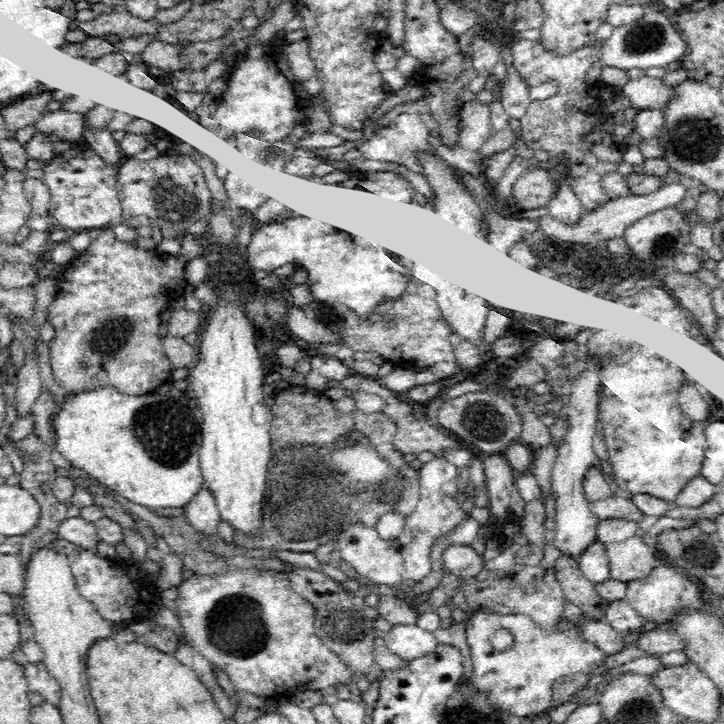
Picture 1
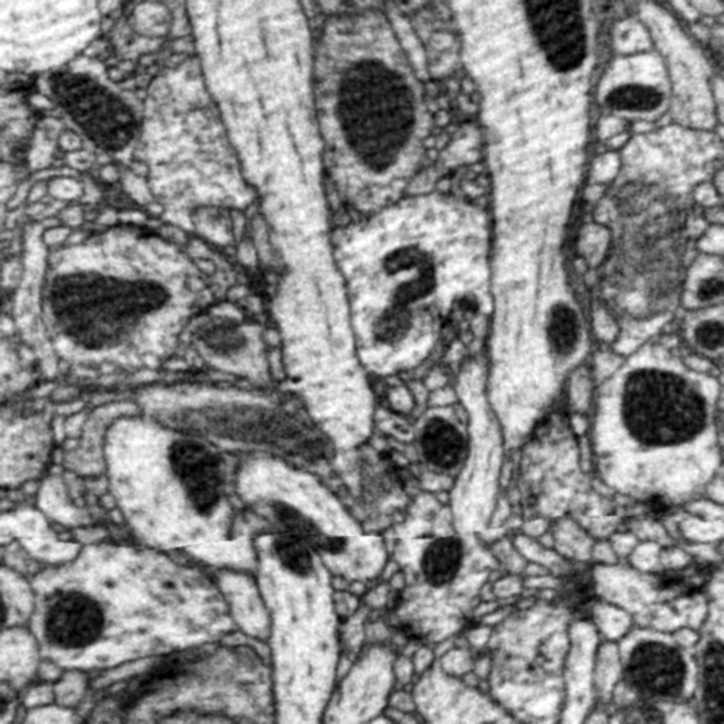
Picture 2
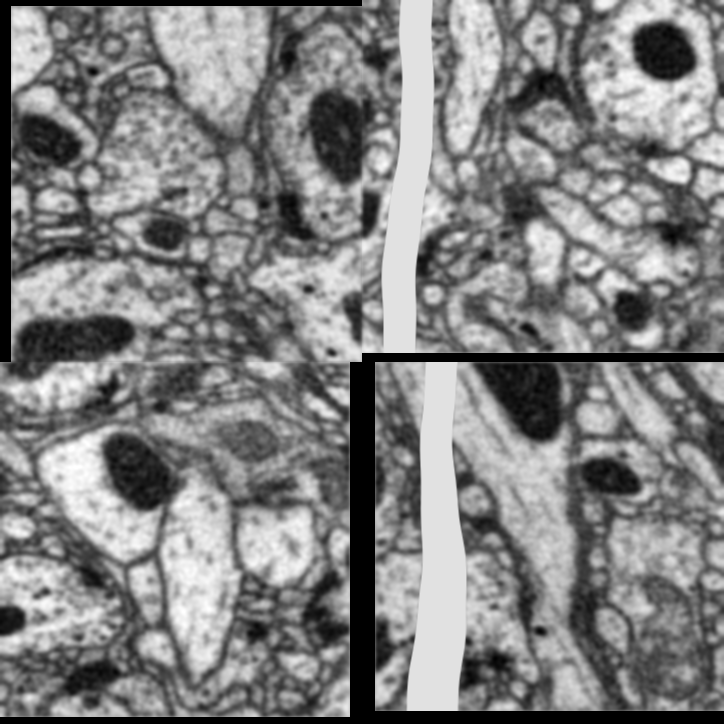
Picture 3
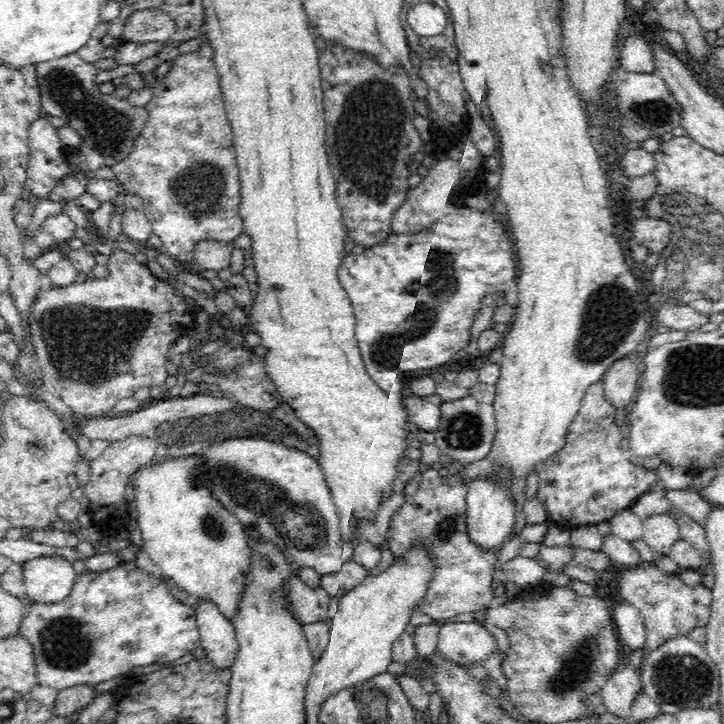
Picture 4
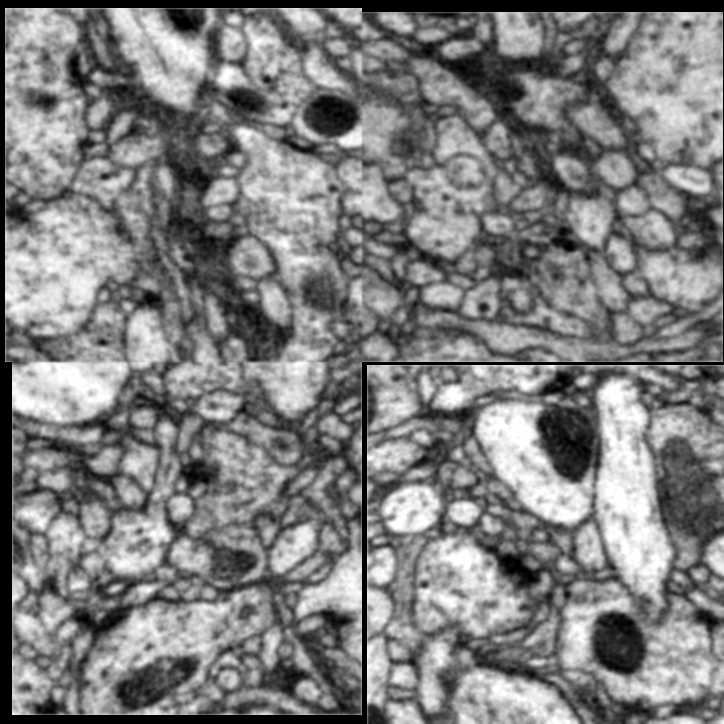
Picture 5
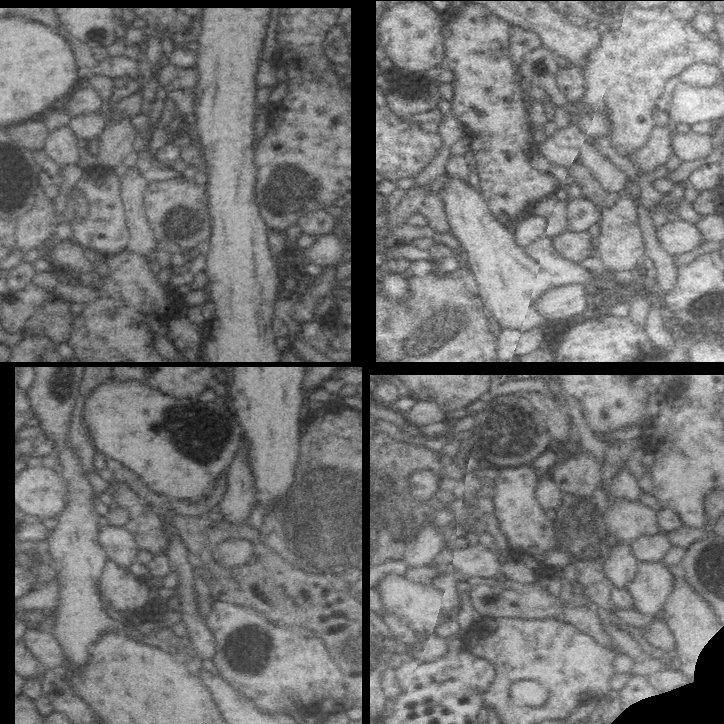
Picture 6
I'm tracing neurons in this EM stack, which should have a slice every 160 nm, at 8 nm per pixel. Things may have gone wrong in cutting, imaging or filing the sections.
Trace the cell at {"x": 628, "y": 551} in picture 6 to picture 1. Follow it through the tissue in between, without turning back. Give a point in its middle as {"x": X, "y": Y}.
{"x": 595, "y": 564}

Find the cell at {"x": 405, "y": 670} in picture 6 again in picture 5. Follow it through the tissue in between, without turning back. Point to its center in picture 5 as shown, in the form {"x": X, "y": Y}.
{"x": 444, "y": 295}

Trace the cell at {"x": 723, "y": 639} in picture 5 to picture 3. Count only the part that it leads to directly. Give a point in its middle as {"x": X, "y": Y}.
{"x": 306, "y": 667}

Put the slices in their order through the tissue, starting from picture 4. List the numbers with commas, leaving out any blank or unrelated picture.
4, 2, 3, 5, 1, 6

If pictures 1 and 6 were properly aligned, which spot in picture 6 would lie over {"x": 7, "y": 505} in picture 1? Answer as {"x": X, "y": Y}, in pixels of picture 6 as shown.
{"x": 41, "y": 501}

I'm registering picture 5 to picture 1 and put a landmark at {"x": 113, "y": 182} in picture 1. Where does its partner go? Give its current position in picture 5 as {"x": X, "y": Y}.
{"x": 163, "y": 539}

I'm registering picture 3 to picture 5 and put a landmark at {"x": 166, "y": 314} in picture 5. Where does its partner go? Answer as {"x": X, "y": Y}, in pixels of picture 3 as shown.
{"x": 522, "y": 674}

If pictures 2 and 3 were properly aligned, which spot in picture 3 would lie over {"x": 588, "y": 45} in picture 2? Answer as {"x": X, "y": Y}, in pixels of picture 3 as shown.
{"x": 567, "y": 428}

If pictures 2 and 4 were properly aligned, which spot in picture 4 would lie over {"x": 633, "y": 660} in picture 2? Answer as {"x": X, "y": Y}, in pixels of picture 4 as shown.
{"x": 650, "y": 660}

